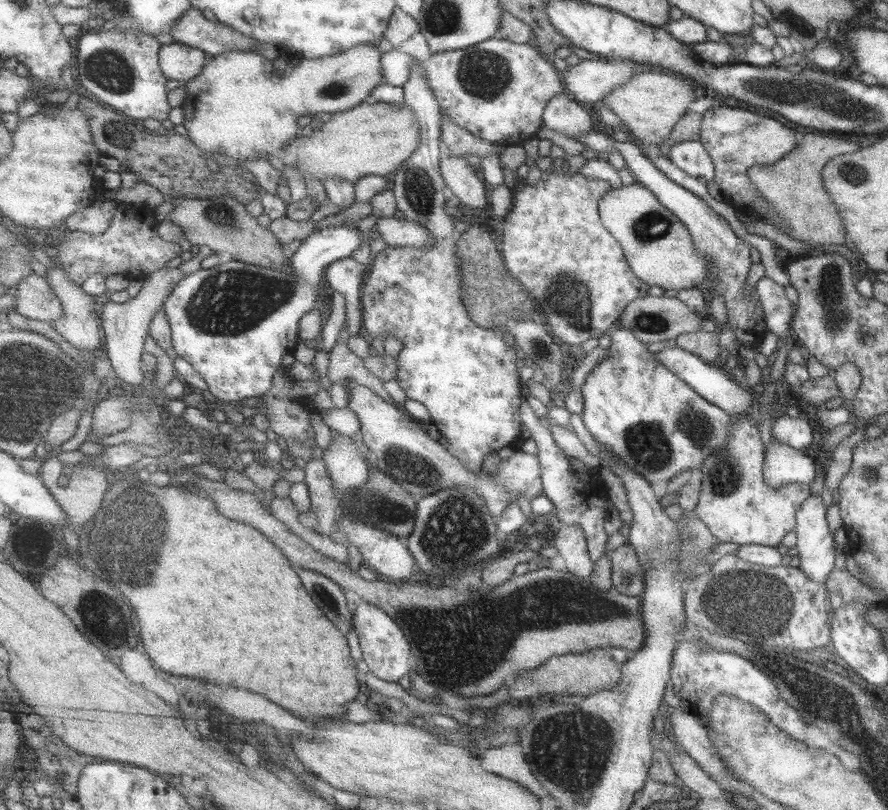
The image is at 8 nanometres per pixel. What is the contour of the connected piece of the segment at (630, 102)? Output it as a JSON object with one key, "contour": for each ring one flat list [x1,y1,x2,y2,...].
{"contour":[[640,69,631,74,625,84,611,88,611,92,600,99,600,104,605,104,615,113,621,127,629,130,640,145,662,146,675,122,688,110,689,102,695,99,693,87,683,77]]}

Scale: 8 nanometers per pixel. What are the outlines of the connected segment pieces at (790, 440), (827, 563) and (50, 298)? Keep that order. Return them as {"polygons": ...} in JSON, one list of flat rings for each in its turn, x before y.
{"polygons":[[[785,415,772,422,771,437,793,449,802,449,811,443,813,428,802,415,798,418]],[[810,494,807,496,797,508,795,513,796,525,792,533,796,536,797,568,801,569,807,578,818,583,826,580,829,572,834,569,835,562,834,540,831,532,829,532,827,521,825,521,825,510,827,507,825,507,820,495]],[[31,274,23,278,14,296,13,308,27,318,53,323,65,317,61,299,43,276]]]}

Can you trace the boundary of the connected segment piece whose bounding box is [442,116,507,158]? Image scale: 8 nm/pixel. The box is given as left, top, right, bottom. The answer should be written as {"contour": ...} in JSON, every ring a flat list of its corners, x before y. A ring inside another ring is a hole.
{"contour":[[442,116,442,139,448,147,450,156,472,154,483,158,491,154,501,156,507,150,505,143,491,142,485,140,485,138,479,138,473,132,469,132,467,128,453,124,447,116]]}

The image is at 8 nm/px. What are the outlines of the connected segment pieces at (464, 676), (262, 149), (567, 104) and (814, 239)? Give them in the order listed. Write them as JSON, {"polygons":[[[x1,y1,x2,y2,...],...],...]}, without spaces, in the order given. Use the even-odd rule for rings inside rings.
{"polygons":[[[194,475,190,481,195,481,194,485,197,485,201,493,216,501,221,514,227,515,230,519,249,523,267,535,292,564,323,573,339,583,345,590,355,592,364,601,375,604,388,612,403,628,407,640,411,642,412,654,417,656,415,668,423,670,421,676,425,676,440,691,432,697,432,700,437,703,444,696,441,690,448,690,448,694,457,697,493,694,504,688,503,684,507,676,519,673,522,675,526,670,534,670,544,665,554,655,566,655,571,652,577,654,611,646,626,648,629,653,632,653,643,646,645,627,641,621,640,596,621,594,612,586,601,590,587,579,579,578,568,570,554,570,549,566,529,571,521,576,515,575,505,584,486,591,468,590,458,585,449,588,440,582,434,583,427,579,395,582,378,577,374,581,365,580,345,566,343,562,337,562,317,552,301,536,297,536,286,523,279,520,269,507,252,492,234,490,226,484,225,480,219,483,213,482,201,475]],[[361,44,342,54,323,58,303,59,288,76,280,76,272,70,272,61,256,52,227,52,213,58,205,66,203,73,189,82,179,82,185,89,185,98,181,104,184,114,183,126,188,136,211,153,221,153,244,160,264,159,267,155,279,155,285,147,297,138,297,123,303,115,317,115,327,112,331,115,351,110,365,103,371,93,385,82,384,52,389,47]],[[564,93,549,102,544,112,544,124,553,131,576,138,591,126,597,126,597,120,594,113,583,110,575,98]],[[806,133,799,136,799,141,793,150,789,150,783,158,779,158,773,164,759,164,753,165,747,170,747,177,751,181,751,185,759,191,759,196,764,198,770,206,769,209,775,211,781,221,785,221,784,226,789,229,779,229,780,232,786,233,790,238,803,241,812,245,812,248,833,248,838,244,848,243,846,239,845,229,841,218,837,217,837,208,832,202,829,193,825,191,823,183,821,182,821,172,827,160,840,155,849,154,859,150,860,147,855,142,847,141,847,138,836,138,831,136,820,136,819,134]]]}

